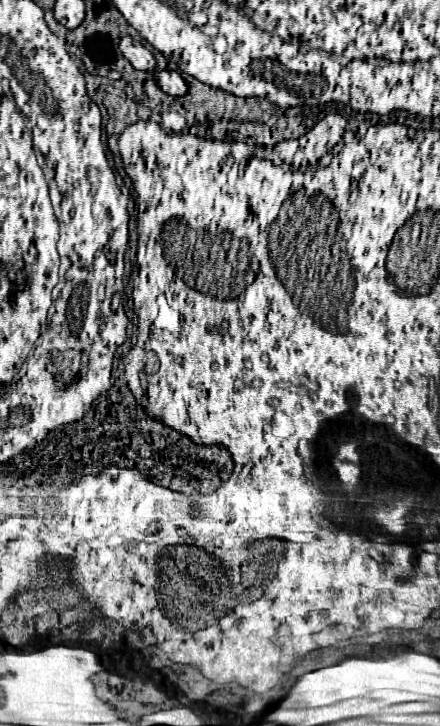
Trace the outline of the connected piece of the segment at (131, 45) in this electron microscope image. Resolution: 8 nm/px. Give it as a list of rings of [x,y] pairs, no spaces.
[[[122,37],[120,41],[120,51],[124,53],[124,57],[132,63],[134,69],[138,71],[154,71],[156,69],[156,59],[150,53],[150,49],[146,49],[140,41],[132,39],[132,37]]]

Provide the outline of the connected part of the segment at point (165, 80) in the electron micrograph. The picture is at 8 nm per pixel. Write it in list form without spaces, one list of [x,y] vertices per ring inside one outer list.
[[[156,71],[156,81],[160,89],[172,97],[184,97],[188,93],[186,81],[176,71]]]

